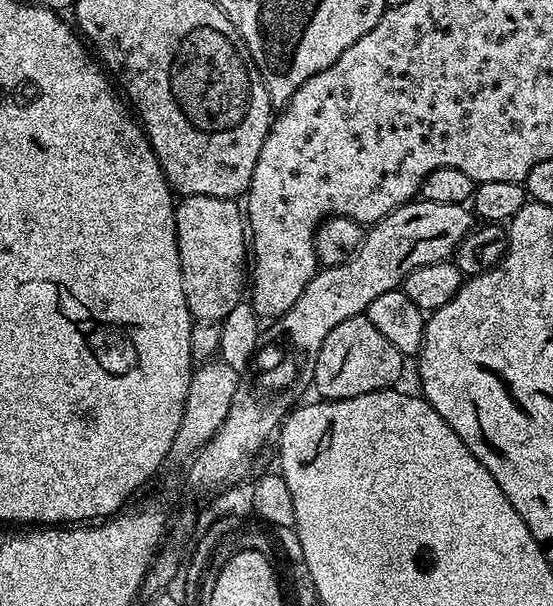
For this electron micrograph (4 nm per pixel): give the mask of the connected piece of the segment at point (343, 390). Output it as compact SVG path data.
M364 314L354 316L350 320L342 320L322 340L322 348L318 352L318 364L314 368L314 390L324 400L353 398L370 392L386 390L397 385L400 373L404 370L406 356L370 324Z

